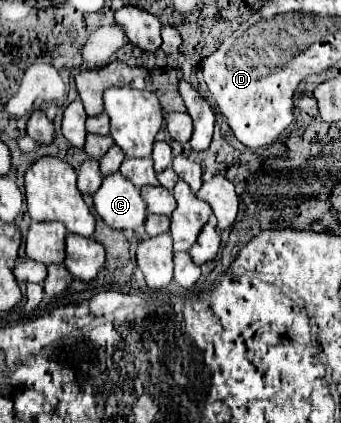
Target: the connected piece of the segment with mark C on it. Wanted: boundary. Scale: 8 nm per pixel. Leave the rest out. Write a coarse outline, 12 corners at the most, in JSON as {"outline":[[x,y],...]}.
{"outline":[[119,172],[93,194],[95,210],[115,230],[145,224],[147,206]]}

